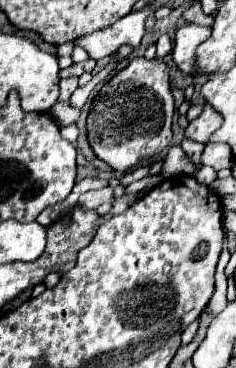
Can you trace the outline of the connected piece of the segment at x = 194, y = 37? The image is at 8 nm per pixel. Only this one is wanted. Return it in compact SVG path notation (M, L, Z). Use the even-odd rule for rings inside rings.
M185 24L175 34L175 46L173 46L173 62L183 74L195 72L195 50L201 42L205 42L211 36L211 28L197 26L197 24Z

